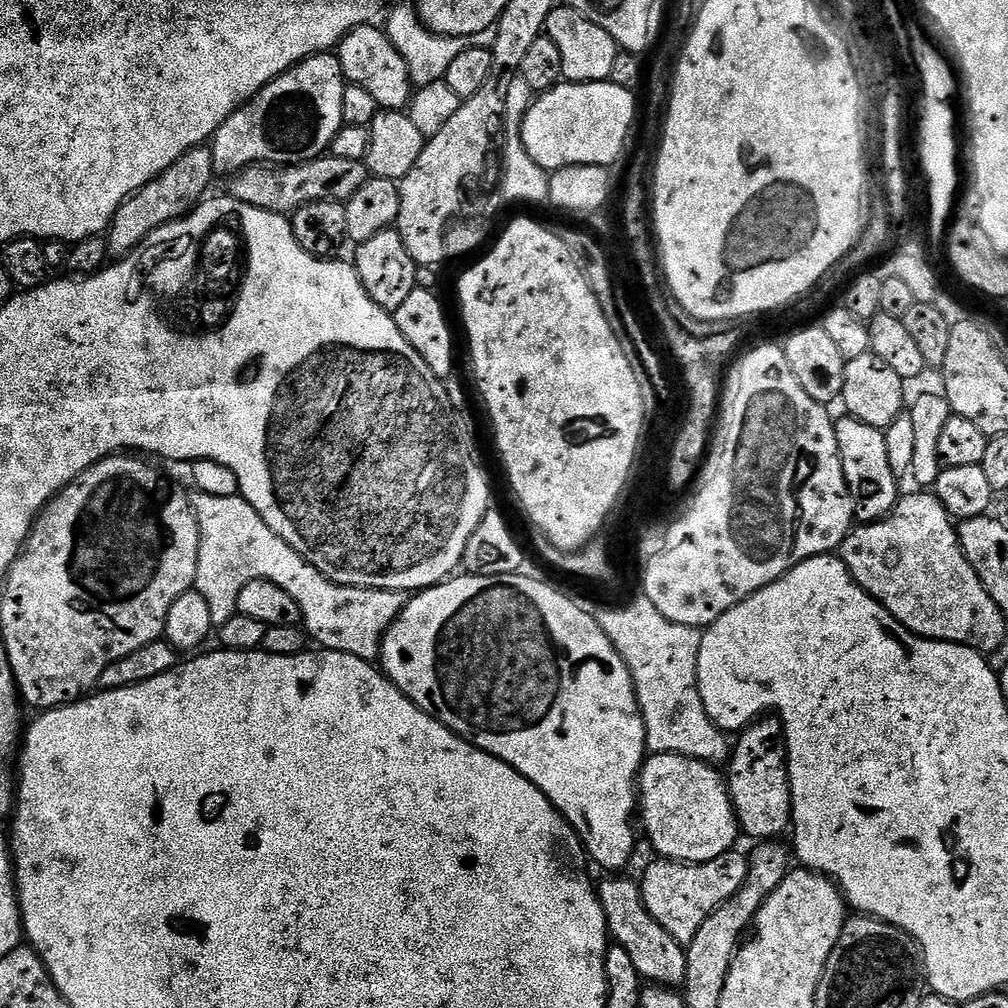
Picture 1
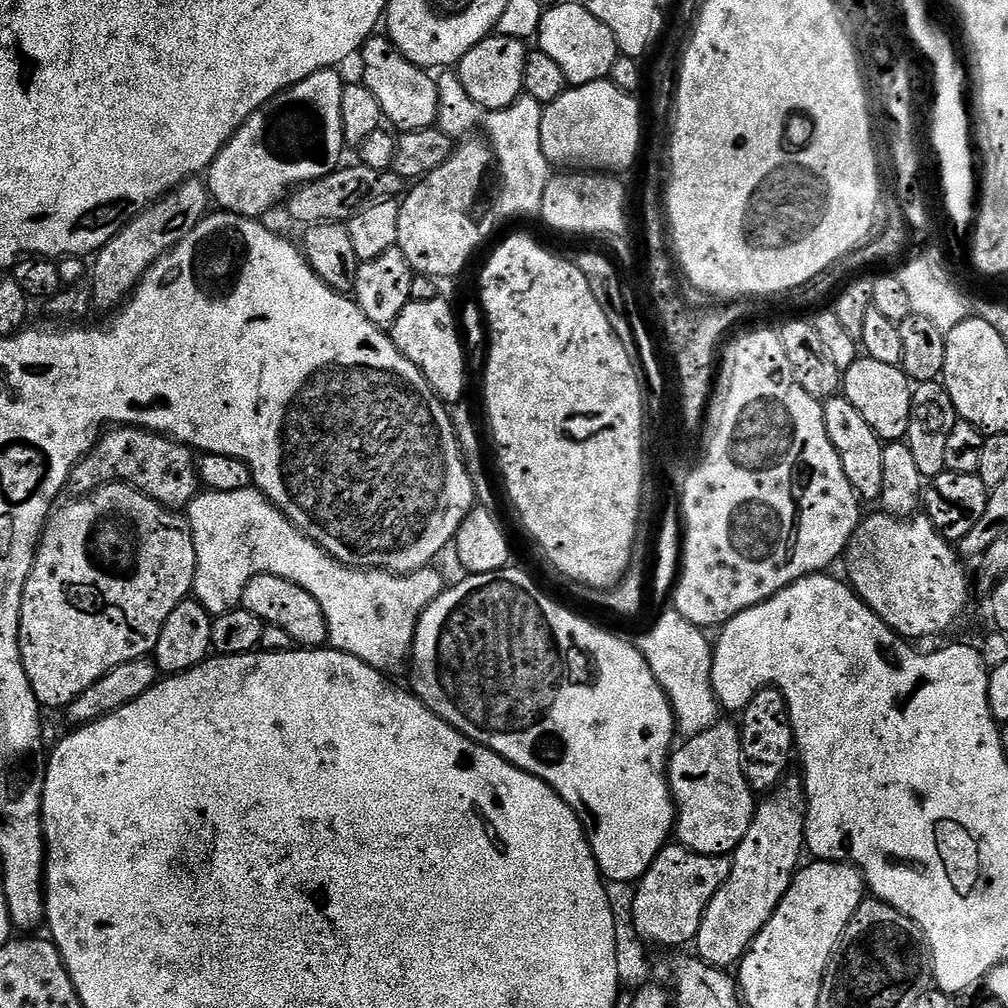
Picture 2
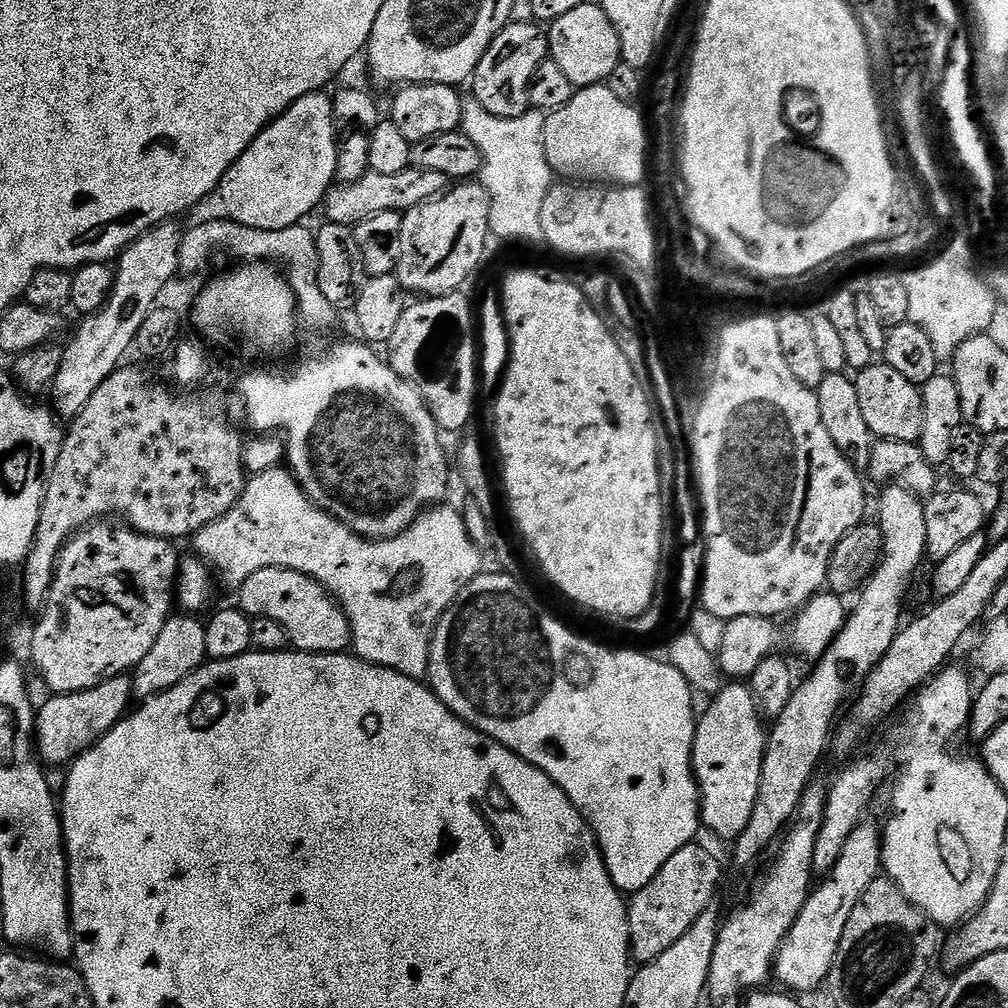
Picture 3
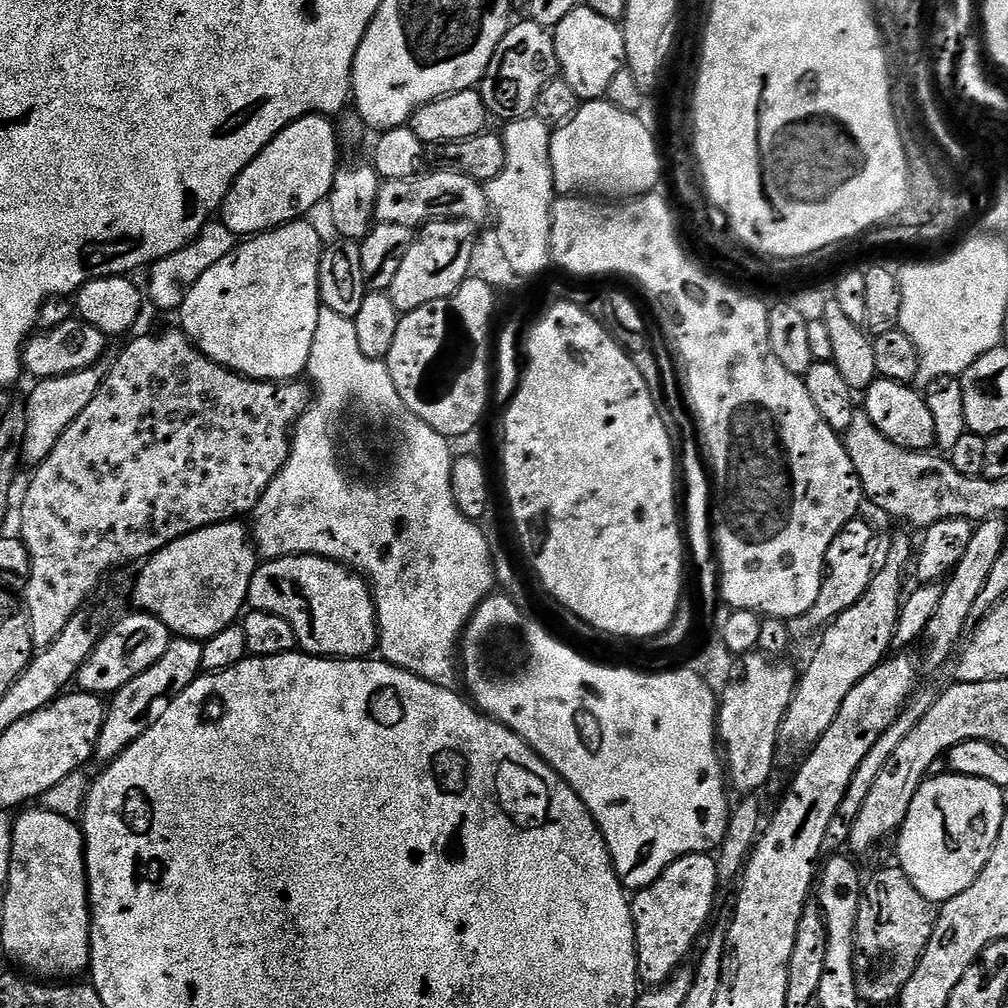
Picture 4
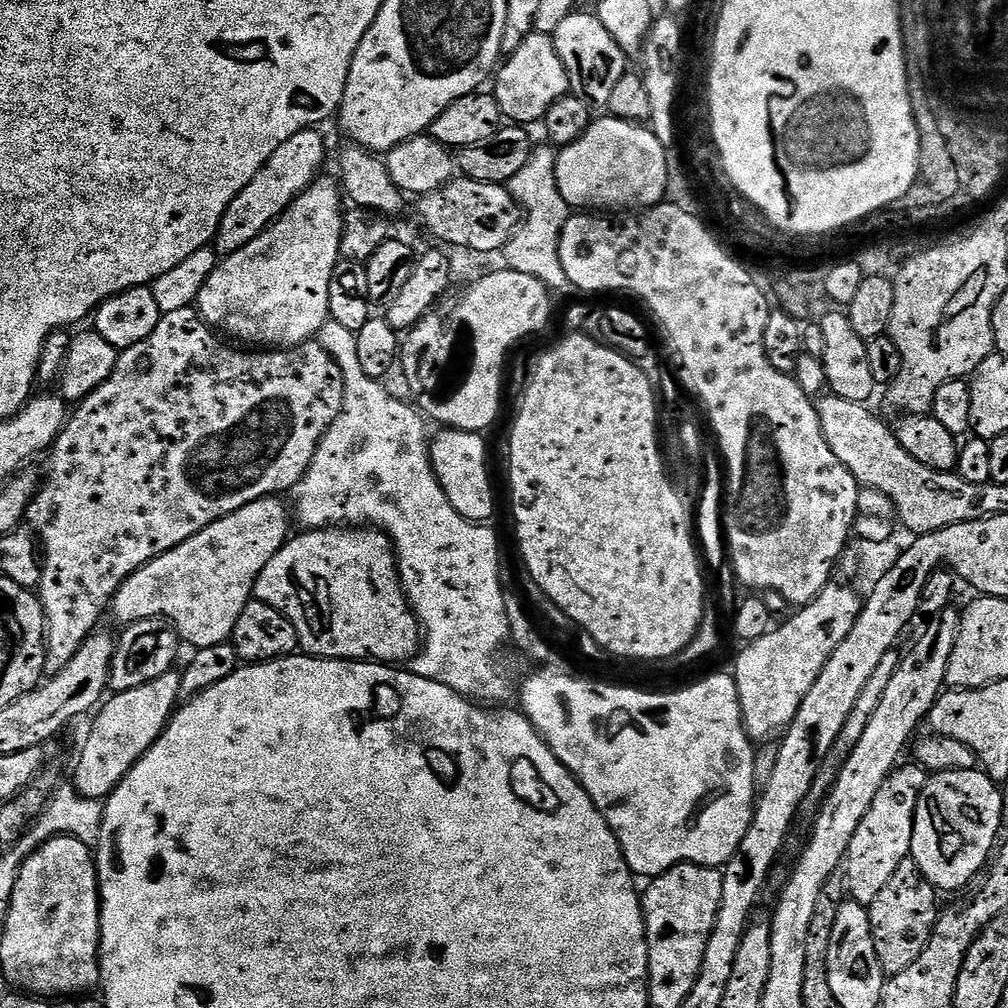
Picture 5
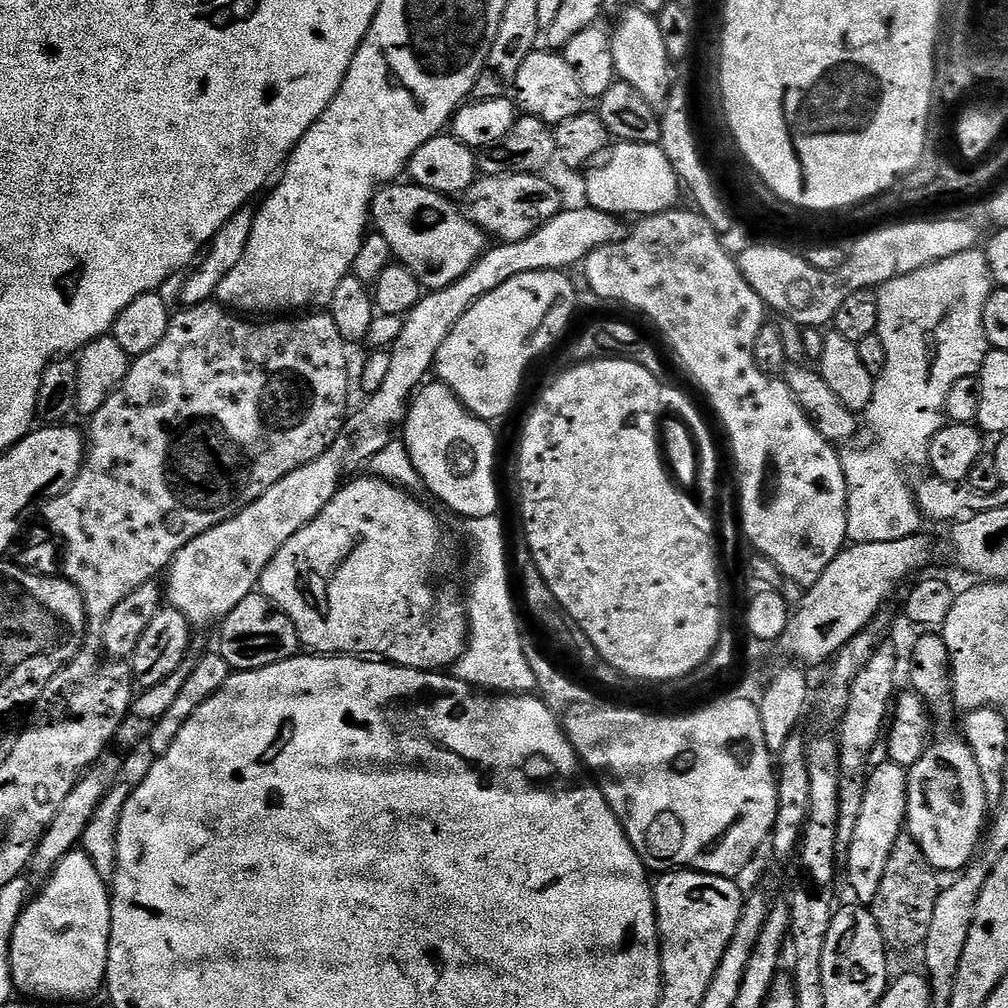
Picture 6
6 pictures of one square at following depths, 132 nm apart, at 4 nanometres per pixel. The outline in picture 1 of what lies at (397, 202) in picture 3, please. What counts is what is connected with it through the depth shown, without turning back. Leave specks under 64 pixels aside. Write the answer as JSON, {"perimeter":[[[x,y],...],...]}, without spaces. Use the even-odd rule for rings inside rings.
{"perimeter":[[[325,154],[304,164],[251,164],[249,168],[241,168],[229,179],[232,181],[229,182],[226,192],[238,202],[249,204],[258,210],[291,214],[299,208],[305,208],[307,204],[321,204],[323,200],[335,204],[346,202],[354,194],[358,194],[358,190],[362,190],[362,186],[369,179],[368,168],[363,160]]]}

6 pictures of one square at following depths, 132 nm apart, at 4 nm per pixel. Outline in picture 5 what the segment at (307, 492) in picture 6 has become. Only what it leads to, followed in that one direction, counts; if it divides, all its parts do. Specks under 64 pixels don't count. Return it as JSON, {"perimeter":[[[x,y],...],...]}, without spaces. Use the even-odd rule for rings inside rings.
{"perimeter":[[[264,496],[242,506],[242,510],[223,516],[218,522],[206,526],[206,530],[194,534],[194,538],[181,539],[177,548],[176,545],[169,547],[166,554],[142,566],[116,591],[116,597],[110,605],[110,616],[113,616],[120,626],[153,618],[167,620],[176,629],[181,641],[185,645],[192,644],[193,649],[229,643],[238,622],[238,614],[242,614],[249,600],[253,599],[258,578],[262,570],[266,570],[266,562],[270,562],[270,558],[274,558],[274,554],[278,554],[280,547],[289,539],[290,512],[289,509],[288,512],[284,509],[280,500],[283,499]]]}

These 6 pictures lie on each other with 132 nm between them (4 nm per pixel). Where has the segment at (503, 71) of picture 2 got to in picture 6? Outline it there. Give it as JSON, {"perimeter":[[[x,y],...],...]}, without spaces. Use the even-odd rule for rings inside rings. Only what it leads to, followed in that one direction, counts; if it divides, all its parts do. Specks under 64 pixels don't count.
{"perimeter":[[[537,50],[522,62],[518,78],[514,78],[514,103],[523,115],[538,118],[549,126],[566,122],[566,118],[574,118],[586,108],[582,86],[578,86],[570,62],[556,50]]]}

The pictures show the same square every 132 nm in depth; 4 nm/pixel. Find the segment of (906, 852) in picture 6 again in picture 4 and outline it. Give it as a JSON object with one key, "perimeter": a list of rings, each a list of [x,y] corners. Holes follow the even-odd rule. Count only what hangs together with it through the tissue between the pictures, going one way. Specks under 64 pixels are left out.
{"perimeter":[[[884,868],[867,877],[856,923],[856,989],[865,1005],[899,1001],[934,934],[937,915],[937,905],[918,894],[903,868]]]}

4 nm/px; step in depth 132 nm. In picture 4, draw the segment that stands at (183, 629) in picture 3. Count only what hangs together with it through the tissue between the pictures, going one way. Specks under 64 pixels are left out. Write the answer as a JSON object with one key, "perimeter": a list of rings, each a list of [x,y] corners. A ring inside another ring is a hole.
{"perimeter":[[[174,638],[168,643],[166,654],[162,654],[150,670],[142,670],[142,674],[138,674],[138,678],[130,678],[122,690],[111,693],[102,722],[102,734],[98,734],[96,743],[95,759],[101,760],[101,765],[111,764],[135,740],[142,738],[142,734],[146,734],[146,730],[150,730],[150,726],[170,710],[170,702],[174,702],[174,698],[178,698],[178,694],[182,694],[182,690],[201,675],[203,649],[201,641]]]}

